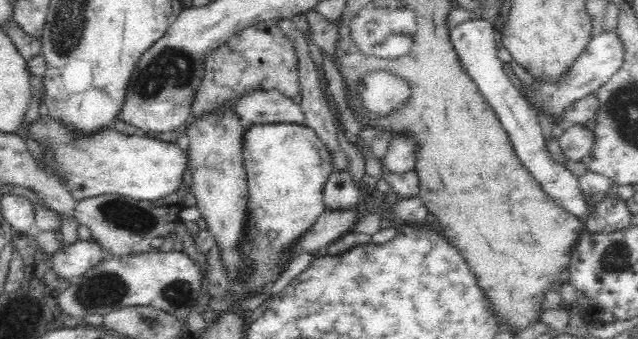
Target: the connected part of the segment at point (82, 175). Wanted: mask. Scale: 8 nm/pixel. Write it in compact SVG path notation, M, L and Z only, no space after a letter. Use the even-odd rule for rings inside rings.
M49 116L41 117L28 128L23 123L16 134L23 136L25 131L29 131L29 135L41 146L50 147L54 153L56 175L62 178L73 200L101 193L116 193L141 201L161 199L181 189L183 175L189 169L187 149L182 149L175 142L156 139L153 135L125 135L111 127L90 136L73 136L71 130Z

